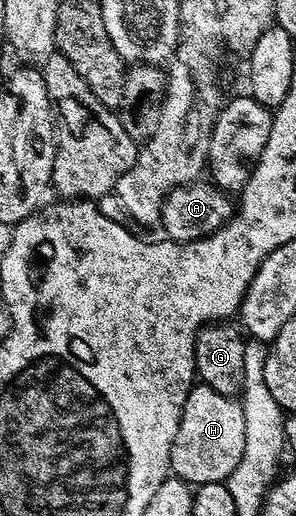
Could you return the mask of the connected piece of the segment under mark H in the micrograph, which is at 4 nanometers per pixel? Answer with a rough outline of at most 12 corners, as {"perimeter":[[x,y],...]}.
{"perimeter":[[198,383],[175,430],[170,473],[225,482],[243,458],[240,399]]}

